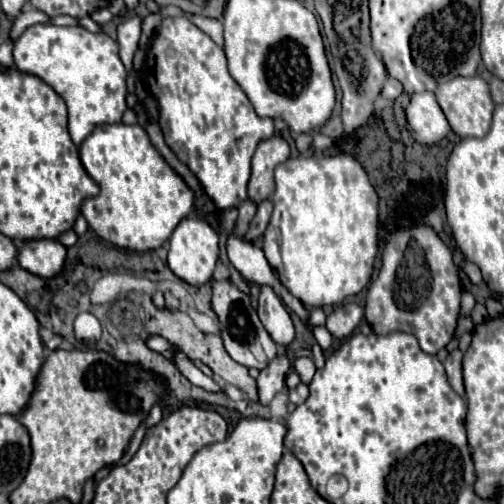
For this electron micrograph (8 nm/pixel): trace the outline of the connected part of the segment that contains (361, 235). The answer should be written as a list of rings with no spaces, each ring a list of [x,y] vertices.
[[[352,155],[294,157],[276,167],[276,191],[272,195],[274,211],[264,233],[264,253],[268,263],[278,271],[282,285],[306,307],[340,305],[344,299],[360,293],[372,277],[378,255],[378,199],[368,183],[368,173]]]

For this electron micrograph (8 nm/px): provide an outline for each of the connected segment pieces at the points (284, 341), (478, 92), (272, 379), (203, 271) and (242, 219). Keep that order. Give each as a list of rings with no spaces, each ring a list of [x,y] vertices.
[[[270,285],[260,287],[260,297],[258,297],[258,315],[260,321],[264,323],[266,331],[272,335],[272,339],[286,347],[294,339],[294,327],[292,319],[280,301],[280,297],[274,293]]]
[[[474,75],[474,77],[456,77],[450,79],[448,83],[442,83],[436,89],[436,99],[438,105],[442,107],[452,131],[458,137],[484,137],[488,133],[488,127],[492,125],[492,113],[494,113],[494,103],[490,97],[490,87],[488,83]]]
[[[282,349],[276,359],[272,359],[272,363],[268,363],[266,369],[260,371],[258,375],[258,391],[260,391],[260,403],[268,405],[272,401],[272,397],[284,389],[286,385],[286,375],[292,367],[290,357],[286,355],[286,351]]]
[[[198,215],[182,219],[170,237],[168,267],[182,281],[186,281],[190,285],[204,285],[212,279],[216,261],[218,261],[218,235],[216,235],[216,231]]]
[[[246,199],[240,207],[238,207],[238,211],[240,211],[240,215],[238,215],[238,225],[236,225],[236,229],[234,229],[234,235],[238,235],[238,237],[242,237],[244,233],[246,233],[246,227],[248,227],[248,223],[252,221],[252,217],[254,217],[254,213],[256,213],[256,203],[252,203],[250,199]]]

